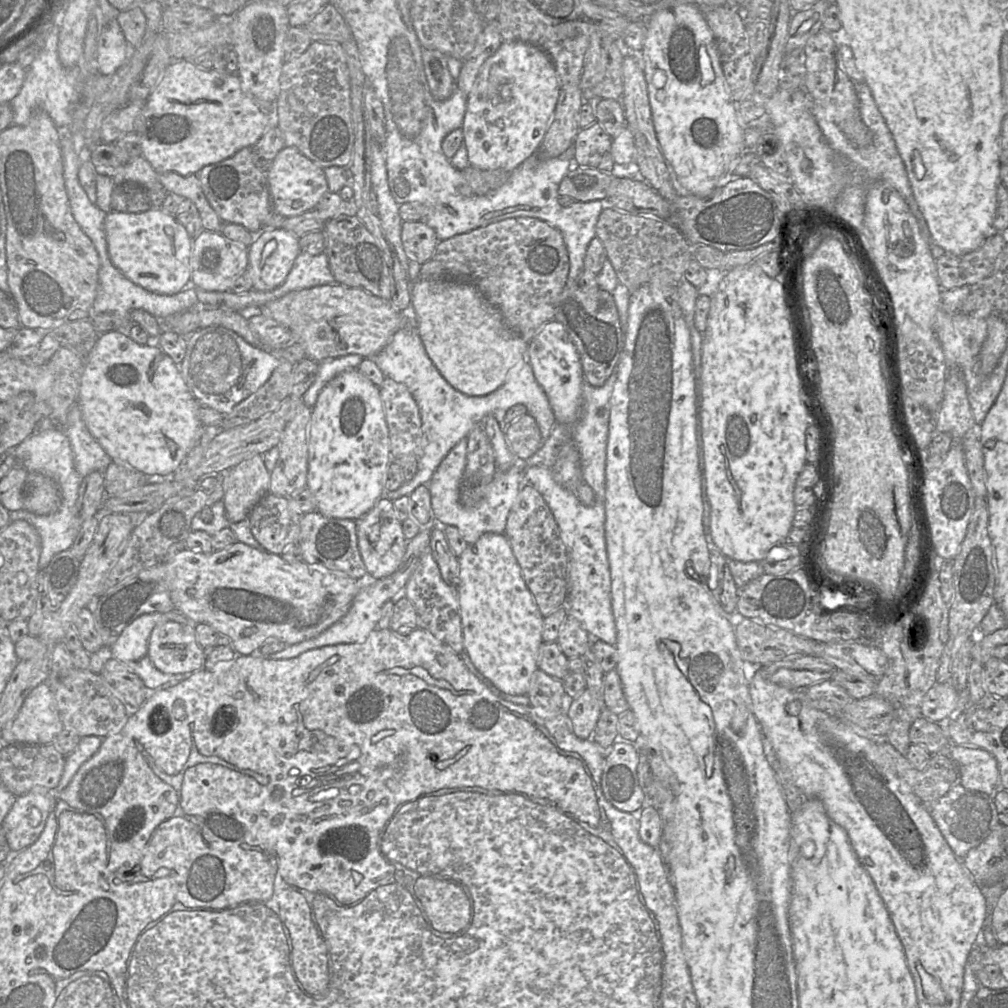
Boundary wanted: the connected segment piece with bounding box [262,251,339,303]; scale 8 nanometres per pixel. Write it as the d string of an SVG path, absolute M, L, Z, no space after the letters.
M301 251L282 287L272 292L272 299L262 302L279 299L291 291L326 284L339 284L330 270L327 254L310 255Z

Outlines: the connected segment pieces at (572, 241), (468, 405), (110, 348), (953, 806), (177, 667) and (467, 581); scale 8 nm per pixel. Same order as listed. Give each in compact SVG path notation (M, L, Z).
M574 200L571 206L563 207L562 211L539 211L539 209L536 209L536 211L526 211L521 209L512 215L538 218L547 222L550 226L557 228L562 233L569 255L570 269L568 280L569 282L576 282L580 272L584 269L584 259L589 243L597 237L596 224L605 206L605 202L601 200L587 202Z
M409 321L399 329L388 344L372 360L383 375L404 384L415 399L421 417L421 428L424 436L424 449L418 459L418 469L410 481L405 481L397 490L384 492L384 498L392 502L402 496L409 496L418 486L428 485L435 470L450 450L470 431L484 422L487 416L493 416L506 429L504 417L509 408L522 404L527 408L539 427L541 437L546 440L556 424L554 413L548 398L536 381L531 365L528 362L518 363L510 372L505 383L488 395L465 395L454 389L440 374L428 357L415 322Z
M110 331L99 335L99 338L90 352L81 377L79 396L77 399L84 423L90 434L98 441L104 451L115 462L127 462L136 470L145 475L173 473L187 455L198 428L202 425L197 417L197 400L191 394L182 375L181 366L173 362L160 346L141 345L119 331Z
M959 782L944 796L925 806L953 853L961 860L1000 824L993 795L965 789Z
M167 621L155 626L148 642L148 656L166 674L203 669L204 648L197 640L195 625Z
M485 533L474 544L468 544L459 556L460 605L464 650L475 668L505 695L528 694L531 676L538 669L538 650L542 644L543 619L526 586L521 568L505 534Z

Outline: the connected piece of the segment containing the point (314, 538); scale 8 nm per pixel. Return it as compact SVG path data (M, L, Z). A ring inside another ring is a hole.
M318 511L304 513L297 543L302 550L303 560L308 564L319 565L327 571L346 575L355 580L368 581L370 578L358 548L355 520L330 518Z

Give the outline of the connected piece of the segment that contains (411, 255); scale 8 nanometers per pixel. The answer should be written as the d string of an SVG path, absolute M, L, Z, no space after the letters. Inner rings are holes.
M403 221L401 240L407 258L420 265L432 257L439 242L435 230L423 221Z

